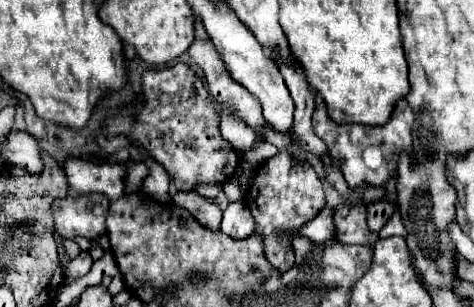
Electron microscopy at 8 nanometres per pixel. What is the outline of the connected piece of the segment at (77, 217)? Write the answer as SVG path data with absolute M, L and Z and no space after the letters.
M102 194L66 196L52 204L54 228L60 238L74 240L84 236L88 240L106 232L108 200Z

